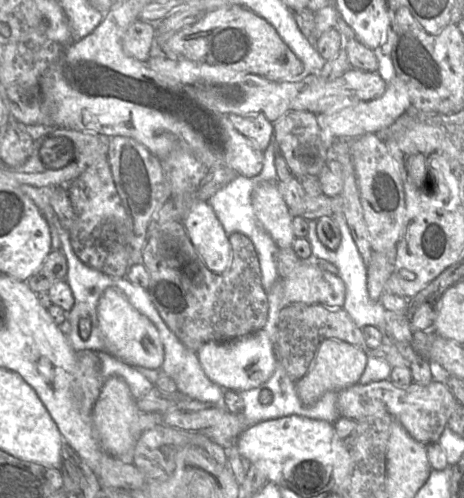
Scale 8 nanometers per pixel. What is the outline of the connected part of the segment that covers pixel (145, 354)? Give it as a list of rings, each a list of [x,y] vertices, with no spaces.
[[[110,286],[98,301],[97,318],[106,350],[133,367],[159,369],[164,361],[164,347],[158,329],[152,321],[131,305],[123,292]]]

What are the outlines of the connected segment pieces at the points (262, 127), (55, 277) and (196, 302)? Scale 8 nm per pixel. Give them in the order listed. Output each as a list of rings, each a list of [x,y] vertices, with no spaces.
[[[263,114],[228,116],[235,129],[249,139],[255,149],[261,153],[266,150],[274,134],[274,123]]]
[[[61,250],[51,251],[40,267],[25,282],[35,293],[47,292],[56,282],[65,280],[67,260]]]
[[[181,221],[155,226],[144,246],[142,262],[149,274],[149,296],[168,327],[189,349],[197,350],[206,342],[224,342],[243,337],[264,328],[268,319],[268,298],[262,286],[261,270],[253,243],[241,233],[228,236],[231,256],[223,275],[210,271],[192,244]]]

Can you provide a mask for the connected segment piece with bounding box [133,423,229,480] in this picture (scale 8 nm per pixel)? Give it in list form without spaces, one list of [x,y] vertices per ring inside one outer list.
[[[164,423],[141,432],[134,446],[133,464],[144,474],[147,480],[166,480],[175,470],[176,453],[186,448],[196,449],[212,463],[228,466],[229,459],[225,449],[203,433],[171,427]]]

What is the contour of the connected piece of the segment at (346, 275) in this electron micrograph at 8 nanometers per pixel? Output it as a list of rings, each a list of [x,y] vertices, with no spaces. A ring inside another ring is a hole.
[[[334,213],[332,218],[338,225],[341,232],[341,244],[338,249],[334,251],[329,250],[320,242],[316,230],[317,220],[308,221],[309,228],[307,240],[311,246],[312,257],[324,259],[334,264],[338,268],[338,276],[343,280],[346,287],[343,309],[349,314],[351,319],[360,329],[368,325],[377,327],[383,333],[383,343],[385,343],[384,333],[386,324],[386,309],[379,300],[373,300],[369,296],[367,288],[368,267],[364,263],[363,258],[357,248],[344,214]]]

